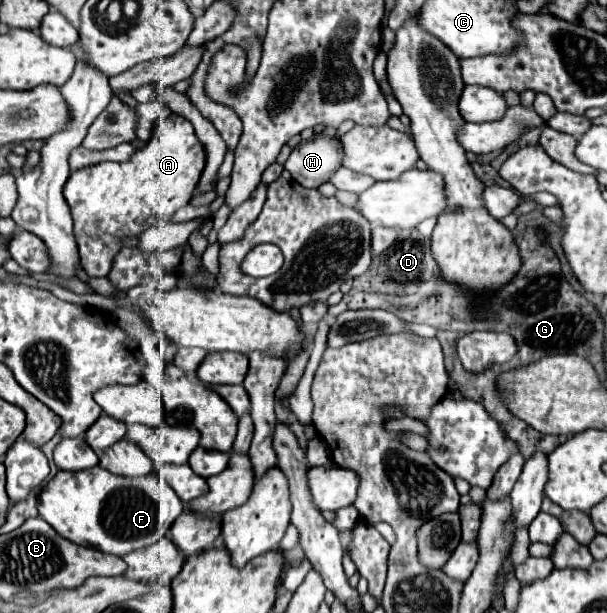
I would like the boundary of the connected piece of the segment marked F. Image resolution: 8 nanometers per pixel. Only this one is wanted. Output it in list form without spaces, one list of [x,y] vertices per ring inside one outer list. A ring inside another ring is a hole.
[[[101,466],[77,472],[59,470],[41,490],[37,506],[39,514],[63,538],[115,556],[125,556],[137,548],[155,544],[183,512],[183,502],[157,472],[145,478],[127,478],[111,474]]]

